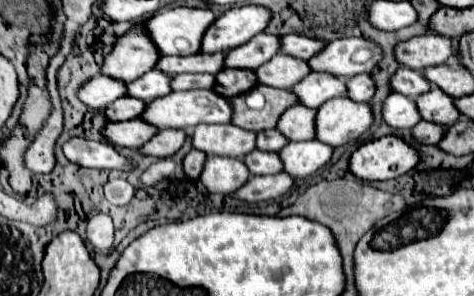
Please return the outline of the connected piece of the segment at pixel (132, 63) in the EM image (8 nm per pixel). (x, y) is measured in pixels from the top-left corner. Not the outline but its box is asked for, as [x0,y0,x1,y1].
[100,22,158,84]

